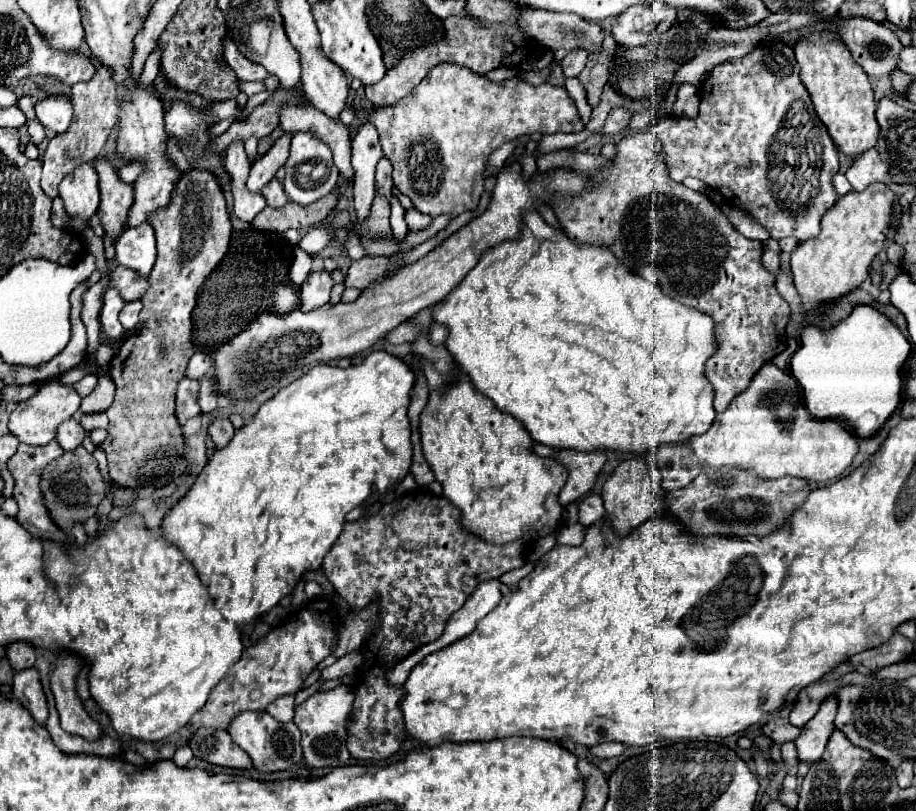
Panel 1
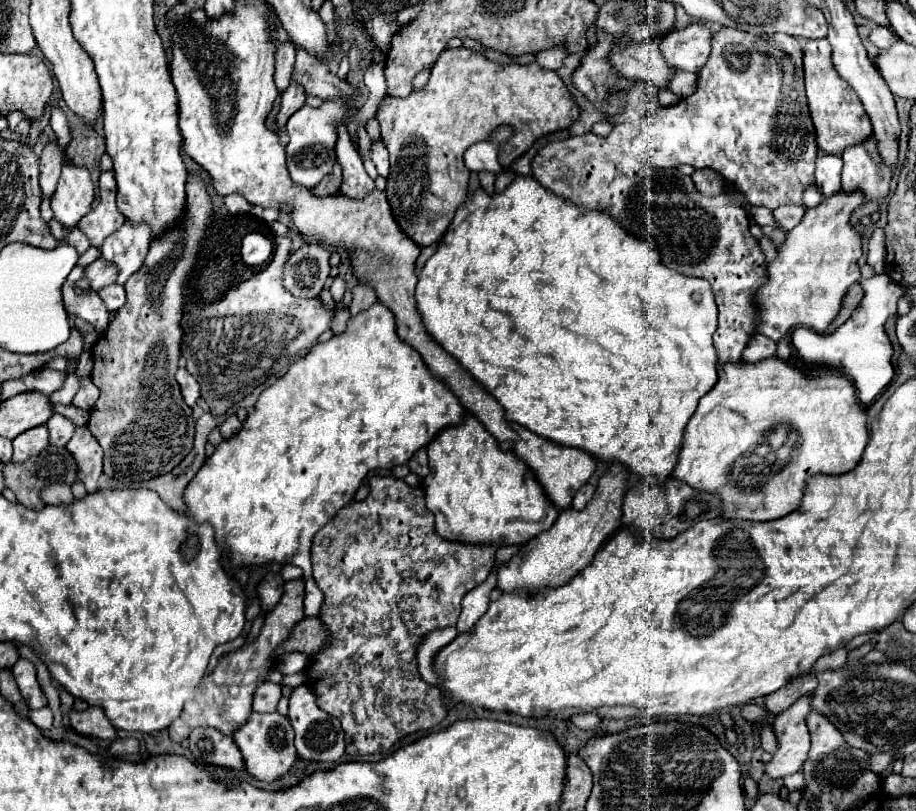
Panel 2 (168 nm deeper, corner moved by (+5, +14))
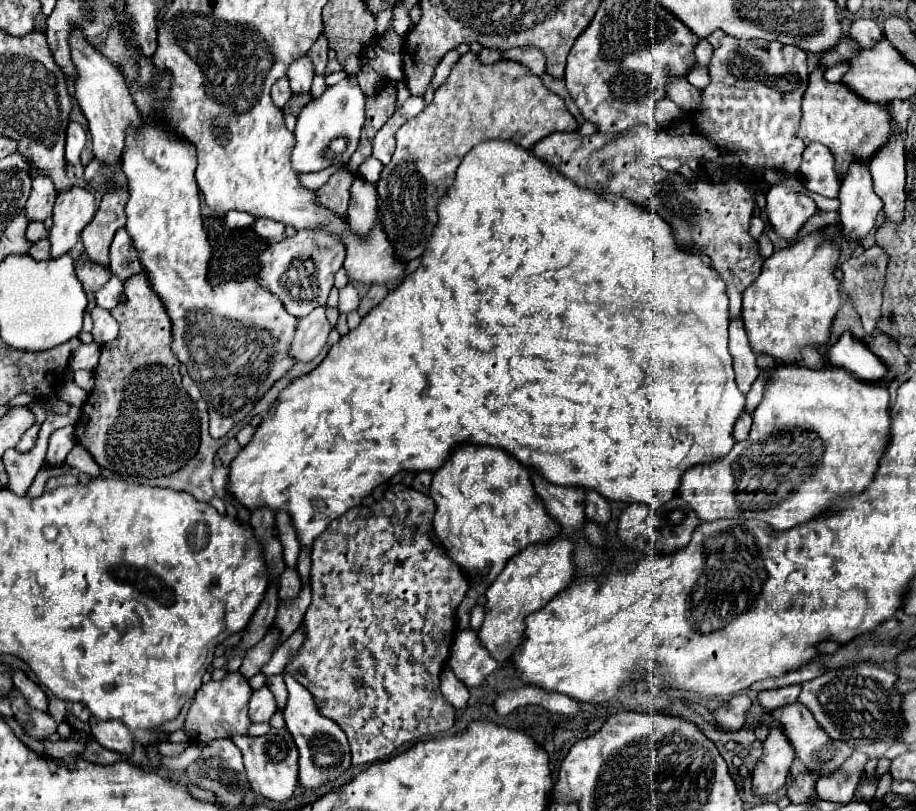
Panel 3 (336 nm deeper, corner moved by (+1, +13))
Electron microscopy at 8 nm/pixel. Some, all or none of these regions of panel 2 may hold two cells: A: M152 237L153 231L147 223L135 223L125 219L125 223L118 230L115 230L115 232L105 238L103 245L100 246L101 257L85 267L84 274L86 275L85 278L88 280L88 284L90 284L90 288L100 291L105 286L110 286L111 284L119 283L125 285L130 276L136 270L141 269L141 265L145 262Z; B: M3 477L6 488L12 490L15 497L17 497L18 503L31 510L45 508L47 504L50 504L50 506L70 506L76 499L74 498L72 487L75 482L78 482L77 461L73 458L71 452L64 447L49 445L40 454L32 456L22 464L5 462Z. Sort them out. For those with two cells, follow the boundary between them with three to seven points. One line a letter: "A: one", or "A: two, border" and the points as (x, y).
A: two, border (101, 257), (110, 261), (117, 268), (117, 282)
B: two, border (71, 487), (61, 483), (47, 485), (40, 492), (41, 501), (45, 505)

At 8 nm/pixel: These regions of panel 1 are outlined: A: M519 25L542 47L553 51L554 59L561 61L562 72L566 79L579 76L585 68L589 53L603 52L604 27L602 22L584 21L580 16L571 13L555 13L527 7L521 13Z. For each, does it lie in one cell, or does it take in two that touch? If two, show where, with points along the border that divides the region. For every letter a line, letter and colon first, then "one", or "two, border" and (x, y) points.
A: two, border (588, 53), (584, 49), (573, 49), (560, 60)

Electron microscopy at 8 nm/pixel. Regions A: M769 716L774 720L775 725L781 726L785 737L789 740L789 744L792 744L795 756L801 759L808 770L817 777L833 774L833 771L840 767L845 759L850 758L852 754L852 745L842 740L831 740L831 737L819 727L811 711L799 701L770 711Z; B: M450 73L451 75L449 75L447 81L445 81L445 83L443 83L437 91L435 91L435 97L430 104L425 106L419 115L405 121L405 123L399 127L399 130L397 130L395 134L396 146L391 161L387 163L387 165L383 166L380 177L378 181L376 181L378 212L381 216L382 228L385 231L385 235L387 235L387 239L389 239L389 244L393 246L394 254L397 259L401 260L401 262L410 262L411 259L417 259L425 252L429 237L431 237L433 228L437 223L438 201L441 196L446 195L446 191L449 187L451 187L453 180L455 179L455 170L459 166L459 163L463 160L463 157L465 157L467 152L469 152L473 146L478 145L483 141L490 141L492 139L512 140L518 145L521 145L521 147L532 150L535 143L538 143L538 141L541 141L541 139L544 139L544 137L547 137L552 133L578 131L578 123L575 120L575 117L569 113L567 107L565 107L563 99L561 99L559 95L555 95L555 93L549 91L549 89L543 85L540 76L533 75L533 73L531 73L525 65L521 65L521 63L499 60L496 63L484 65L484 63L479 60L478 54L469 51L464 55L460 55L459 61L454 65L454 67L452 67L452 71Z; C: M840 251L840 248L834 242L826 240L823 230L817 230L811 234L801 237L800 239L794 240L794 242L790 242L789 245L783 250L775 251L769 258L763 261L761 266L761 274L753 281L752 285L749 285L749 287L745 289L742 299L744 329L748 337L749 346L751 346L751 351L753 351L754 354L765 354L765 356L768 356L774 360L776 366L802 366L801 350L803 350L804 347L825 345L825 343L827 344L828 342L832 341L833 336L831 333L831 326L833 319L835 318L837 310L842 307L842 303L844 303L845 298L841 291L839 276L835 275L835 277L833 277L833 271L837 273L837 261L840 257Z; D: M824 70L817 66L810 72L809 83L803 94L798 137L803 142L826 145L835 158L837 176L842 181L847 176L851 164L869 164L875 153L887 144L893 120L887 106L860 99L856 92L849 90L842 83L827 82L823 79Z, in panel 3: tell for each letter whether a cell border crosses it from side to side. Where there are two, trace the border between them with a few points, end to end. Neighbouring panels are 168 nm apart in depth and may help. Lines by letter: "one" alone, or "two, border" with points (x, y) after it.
A: one
B: one
C: one
D: one

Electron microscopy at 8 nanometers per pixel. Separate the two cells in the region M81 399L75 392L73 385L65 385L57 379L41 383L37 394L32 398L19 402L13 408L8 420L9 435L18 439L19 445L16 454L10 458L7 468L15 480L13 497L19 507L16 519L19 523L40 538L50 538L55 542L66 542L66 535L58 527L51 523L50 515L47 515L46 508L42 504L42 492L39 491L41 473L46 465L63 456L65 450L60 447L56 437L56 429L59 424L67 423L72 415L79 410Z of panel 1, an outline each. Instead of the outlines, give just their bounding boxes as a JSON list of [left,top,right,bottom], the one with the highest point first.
[[8,379,81,446],[7,439,66,542]]

